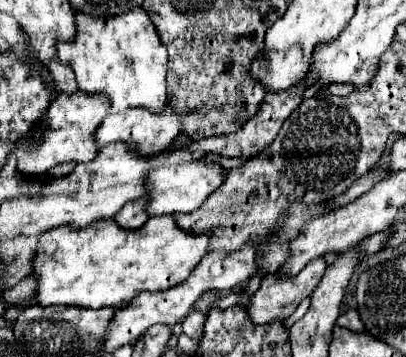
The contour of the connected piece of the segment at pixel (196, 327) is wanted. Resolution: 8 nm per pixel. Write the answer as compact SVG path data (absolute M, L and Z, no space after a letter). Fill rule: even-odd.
M190 312L188 318L182 322L182 330L186 336L190 336L192 340L200 340L202 338L202 328L204 328L204 314L202 312Z

